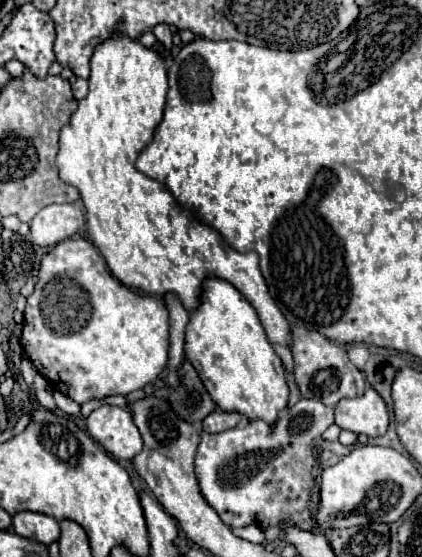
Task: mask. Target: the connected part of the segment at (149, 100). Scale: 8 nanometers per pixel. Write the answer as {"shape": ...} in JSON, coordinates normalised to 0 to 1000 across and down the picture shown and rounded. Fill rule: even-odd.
{"shape":[[[270,56],[246,77],[227,81],[213,106],[213,124],[213,163],[199,178],[185,181],[185,196],[166,206],[166,217],[142,235],[142,268],[133,293],[142,303],[142,321],[180,336],[194,354],[194,364],[204,372],[209,418],[223,440],[246,458],[265,494],[299,515],[327,519],[351,530],[384,533],[389,526],[408,522],[431,537],[445,558],[469,551],[479,504],[493,494],[512,494],[545,504],[592,540],[640,616],[687,619],[687,580],[635,526],[630,504],[611,479],[611,458],[602,451],[564,454],[559,447],[550,447],[512,411],[455,390],[450,379],[431,375],[398,336],[318,300],[322,278],[360,253],[360,235],[374,228],[389,203],[398,145],[384,99],[360,84],[341,84],[322,70]]]}

